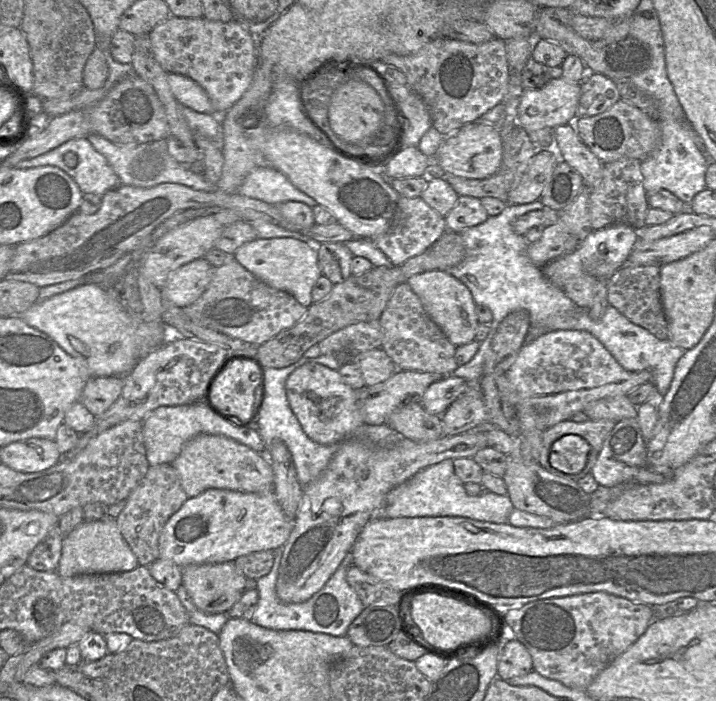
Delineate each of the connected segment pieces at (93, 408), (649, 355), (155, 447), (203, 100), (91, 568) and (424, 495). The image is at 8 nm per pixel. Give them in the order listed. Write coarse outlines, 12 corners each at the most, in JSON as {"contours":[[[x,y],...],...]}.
{"contours":[[[91,377],[79,402],[96,417],[117,400],[123,377]],[[614,306],[549,318],[531,342],[555,330],[596,337],[626,370],[650,370],[668,391],[687,352],[634,324]],[[200,402],[160,406],[142,428],[150,466],[171,464],[199,434],[263,454],[251,425],[228,423]],[[178,73],[167,80],[178,103],[216,115],[197,82]],[[116,518],[83,521],[62,541],[62,577],[139,565]],[[446,459],[387,494],[385,518],[457,516],[501,524],[508,495],[468,495]]]}

